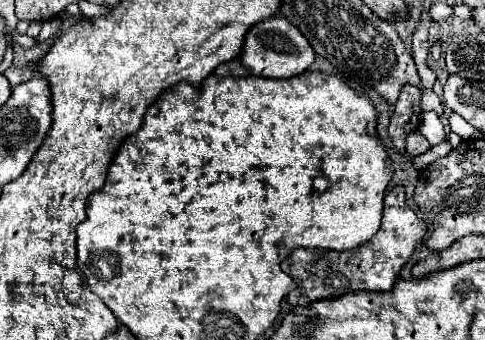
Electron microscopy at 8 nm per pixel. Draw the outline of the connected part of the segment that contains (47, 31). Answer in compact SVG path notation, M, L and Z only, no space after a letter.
M53 18L53 20L43 22L43 24L41 24L41 32L39 32L39 36L37 36L37 44L41 44L41 42L49 40L51 36L55 36L55 34L59 32L61 24L63 24L63 20L61 20L61 18Z

